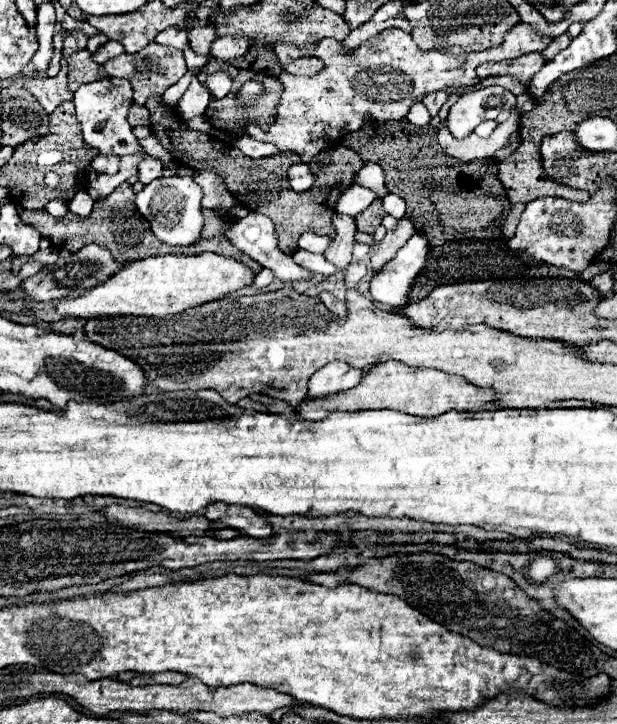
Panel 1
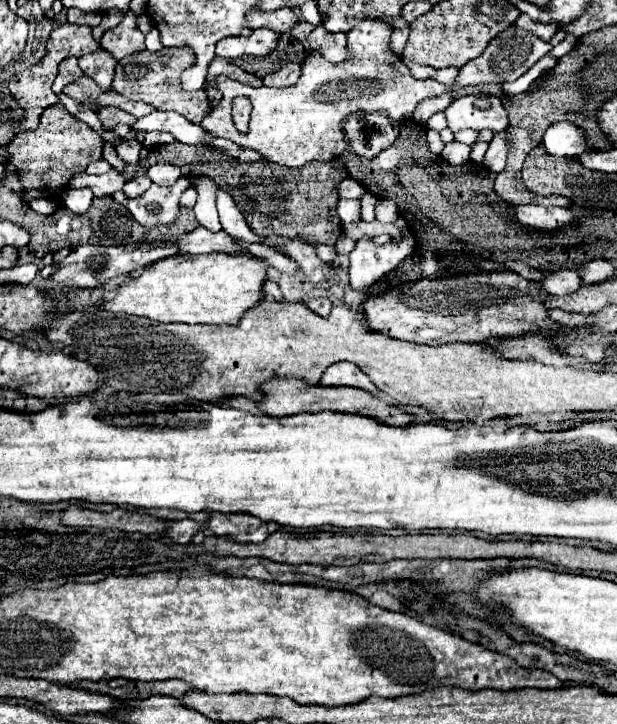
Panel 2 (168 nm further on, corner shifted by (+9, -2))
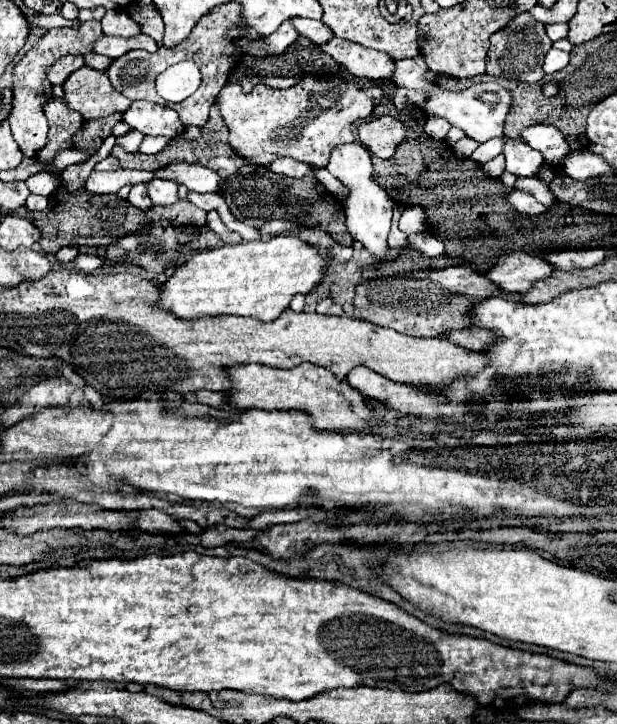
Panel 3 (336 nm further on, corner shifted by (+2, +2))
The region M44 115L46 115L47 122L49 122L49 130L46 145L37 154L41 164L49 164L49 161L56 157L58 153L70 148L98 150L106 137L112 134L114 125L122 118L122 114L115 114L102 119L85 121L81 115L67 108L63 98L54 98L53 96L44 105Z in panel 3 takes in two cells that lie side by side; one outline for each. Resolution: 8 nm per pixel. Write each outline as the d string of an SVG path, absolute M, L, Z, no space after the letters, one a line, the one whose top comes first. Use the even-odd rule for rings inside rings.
M53 96L44 105L44 115L49 122L49 130L46 145L38 152L37 158L41 164L49 164L58 153L73 148L71 138L82 128L85 120L67 108L63 98Z
M115 114L102 119L84 121L82 128L71 138L73 149L98 150L106 137L112 134L114 125L121 118L122 114Z

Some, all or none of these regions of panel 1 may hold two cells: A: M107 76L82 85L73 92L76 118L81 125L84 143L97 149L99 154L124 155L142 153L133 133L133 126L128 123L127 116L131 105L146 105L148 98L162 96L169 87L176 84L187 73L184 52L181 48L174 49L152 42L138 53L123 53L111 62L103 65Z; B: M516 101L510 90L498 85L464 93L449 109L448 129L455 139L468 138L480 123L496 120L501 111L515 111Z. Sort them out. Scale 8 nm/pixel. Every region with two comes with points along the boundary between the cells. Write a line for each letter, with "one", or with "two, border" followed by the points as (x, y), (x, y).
A: two, border (107, 76), (124, 78), (131, 86), (132, 98), (135, 101)
B: one

